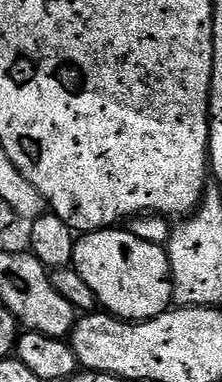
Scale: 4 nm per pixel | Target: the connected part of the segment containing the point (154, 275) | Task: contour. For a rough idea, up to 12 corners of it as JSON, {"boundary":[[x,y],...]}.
{"boundary":[[125,227],[76,238],[98,306],[149,321],[174,304],[169,254]]}

